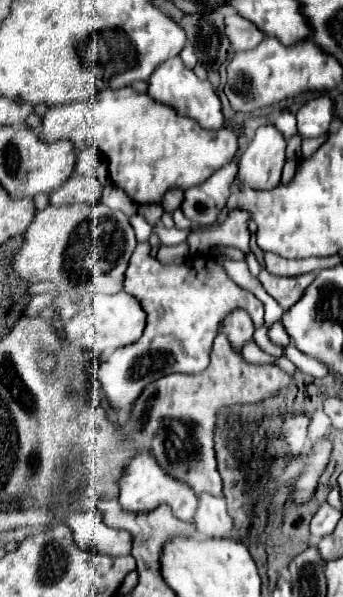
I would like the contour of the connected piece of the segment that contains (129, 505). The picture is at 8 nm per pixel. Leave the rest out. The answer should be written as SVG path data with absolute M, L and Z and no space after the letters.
M144 451L144 453L134 455L130 459L130 463L126 465L126 473L122 475L118 485L120 485L120 505L128 511L150 511L150 509L158 507L160 503L166 503L172 507L172 513L176 519L192 521L192 513L196 509L194 491L186 483L166 475L164 469L154 459L152 451Z

